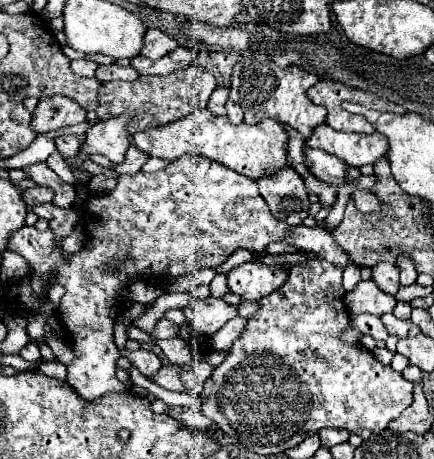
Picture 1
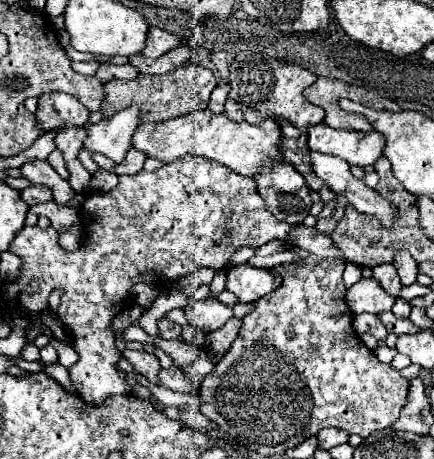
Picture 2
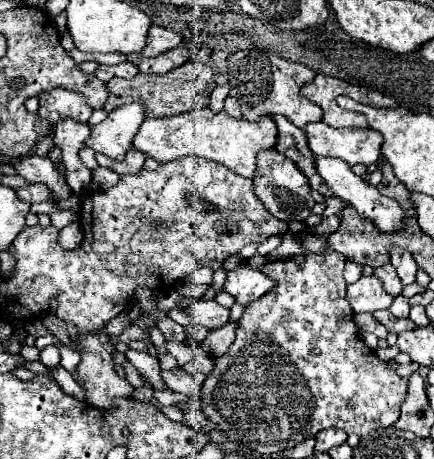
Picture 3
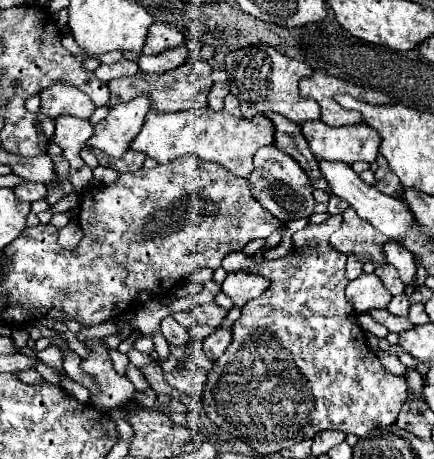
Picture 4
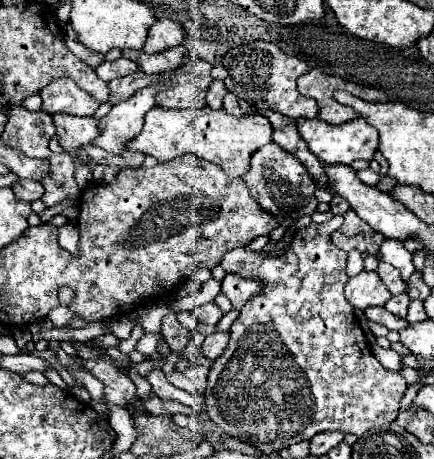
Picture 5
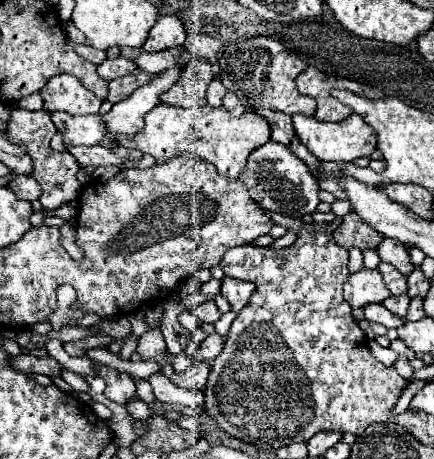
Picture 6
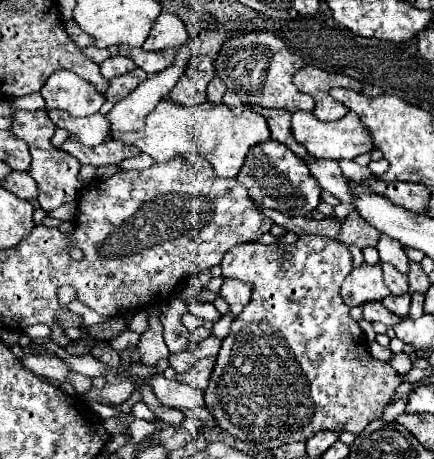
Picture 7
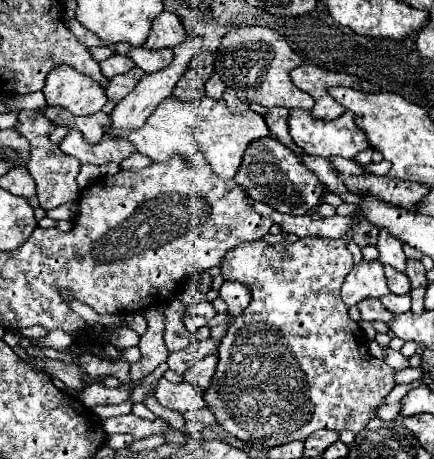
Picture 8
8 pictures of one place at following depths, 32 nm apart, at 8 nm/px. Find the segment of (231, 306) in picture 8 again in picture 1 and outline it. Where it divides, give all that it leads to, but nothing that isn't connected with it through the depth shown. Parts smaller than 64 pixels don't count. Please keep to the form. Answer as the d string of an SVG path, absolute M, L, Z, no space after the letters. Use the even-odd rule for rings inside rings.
M246 262L228 272L228 288L230 292L238 294L242 302L260 300L284 284L286 272L288 272L286 264L264 266Z

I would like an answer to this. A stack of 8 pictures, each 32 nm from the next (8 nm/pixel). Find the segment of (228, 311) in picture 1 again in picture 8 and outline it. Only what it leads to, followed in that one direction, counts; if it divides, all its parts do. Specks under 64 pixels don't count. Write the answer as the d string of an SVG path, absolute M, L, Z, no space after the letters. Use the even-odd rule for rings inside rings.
M198 302L198 304L194 304L194 306L190 306L188 308L188 314L196 314L196 316L204 316L206 320L210 320L210 318L214 318L214 308L212 308L212 304L210 302Z

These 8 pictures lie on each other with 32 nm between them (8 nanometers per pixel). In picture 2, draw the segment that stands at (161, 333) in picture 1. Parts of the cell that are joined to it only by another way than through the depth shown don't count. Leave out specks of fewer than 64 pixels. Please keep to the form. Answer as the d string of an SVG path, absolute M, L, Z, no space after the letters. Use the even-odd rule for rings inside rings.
M168 318L158 320L158 330L160 330L160 336L166 340L182 340L182 326L174 324Z

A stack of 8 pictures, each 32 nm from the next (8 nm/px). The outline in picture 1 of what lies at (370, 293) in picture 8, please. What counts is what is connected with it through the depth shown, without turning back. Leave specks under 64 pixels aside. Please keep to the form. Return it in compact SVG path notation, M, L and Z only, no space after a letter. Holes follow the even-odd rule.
M360 280L354 290L350 290L346 294L346 304L348 310L352 314L374 314L374 316L382 316L386 312L392 312L392 308L396 306L396 298L388 296L386 292L382 292L374 280Z

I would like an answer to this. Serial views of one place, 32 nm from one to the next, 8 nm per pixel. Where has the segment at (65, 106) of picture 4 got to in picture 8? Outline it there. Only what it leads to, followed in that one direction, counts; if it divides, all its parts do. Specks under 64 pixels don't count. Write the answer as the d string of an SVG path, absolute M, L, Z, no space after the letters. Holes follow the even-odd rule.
M58 64L50 70L42 92L50 106L70 108L78 116L100 112L108 100L104 88L96 80L68 64Z

